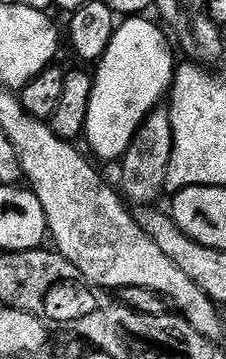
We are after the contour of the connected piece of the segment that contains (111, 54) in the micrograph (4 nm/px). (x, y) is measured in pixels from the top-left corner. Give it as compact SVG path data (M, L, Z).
M125 18L118 23L117 32L111 38L111 46L107 46L103 58L96 61L97 72L92 73L93 89L91 90L91 102L87 106L87 122L83 136L86 141L89 139L90 149L88 148L88 151L94 157L97 155L101 160L120 161L121 157L125 155L127 146L131 146L131 138L139 130L142 121L166 99L173 82L174 49L167 36L167 41L165 41L164 34L151 21L145 19L149 18Z

